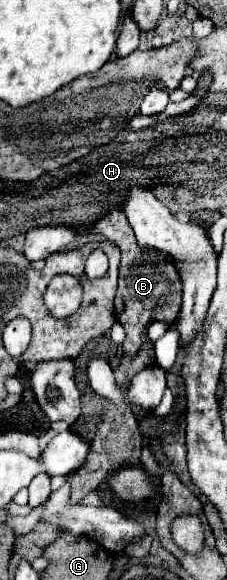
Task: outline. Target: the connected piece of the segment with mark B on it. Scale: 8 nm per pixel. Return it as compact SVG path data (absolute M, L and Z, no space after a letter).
M120 208L110 210L102 220L98 220L92 232L102 234L106 240L114 242L122 250L120 280L116 292L116 318L126 330L126 340L122 344L124 356L136 356L144 344L142 334L148 328L148 324L156 320L172 324L178 316L180 294L182 294L182 282L178 270L166 252L142 252L142 248L134 238L132 226Z

